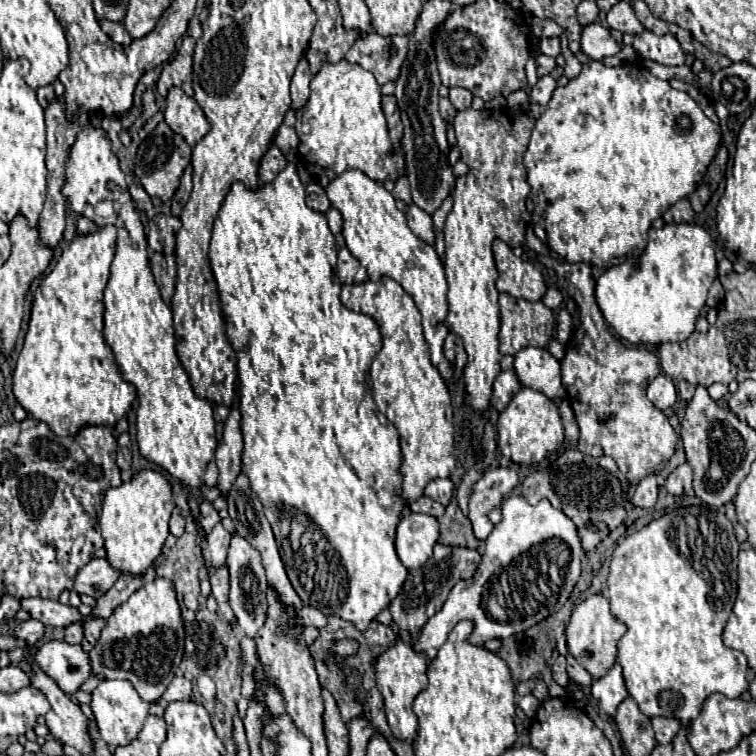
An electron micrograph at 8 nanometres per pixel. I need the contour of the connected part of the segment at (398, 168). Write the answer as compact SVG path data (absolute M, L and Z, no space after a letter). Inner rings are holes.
M347 60L335 64L325 62L311 80L311 96L297 112L297 132L301 140L299 156L303 162L325 168L319 176L321 186L327 186L329 180L353 168L365 172L377 182L397 180L405 174L405 160L391 152L379 88L381 86L369 70L359 64L349 64Z

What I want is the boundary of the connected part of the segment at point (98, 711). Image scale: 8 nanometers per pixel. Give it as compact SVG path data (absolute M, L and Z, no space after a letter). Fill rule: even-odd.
M103 680L93 690L91 696L93 696L91 708L93 708L95 720L97 720L99 732L111 750L115 750L121 744L129 744L129 740L133 740L133 736L137 736L141 732L145 716L149 714L149 702L145 702L137 694L137 690L133 688L133 684L129 680Z

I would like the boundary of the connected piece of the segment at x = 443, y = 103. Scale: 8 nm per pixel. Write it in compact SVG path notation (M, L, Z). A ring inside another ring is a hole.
M439 98L439 112L441 112L441 118L443 118L447 124L451 124L453 118L455 118L455 114L457 114L457 110L455 110L453 104L449 102L449 98Z

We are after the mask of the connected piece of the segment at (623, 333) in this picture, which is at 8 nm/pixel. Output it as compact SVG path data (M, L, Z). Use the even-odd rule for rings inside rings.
M665 224L663 228L651 228L649 230L649 244L645 248L645 252L641 254L641 258L637 260L627 260L619 266L613 266L609 270L605 270L597 282L595 282L595 298L597 298L597 306L603 314L603 318L613 326L613 330L627 342L631 344L665 344L665 342L681 342L681 340L687 340L693 332L695 332L695 322L701 314L701 308L705 306L705 300L707 300L707 292L709 292L709 286L713 284L713 280L717 278L717 260L715 260L715 244L711 240L711 236L697 224Z

